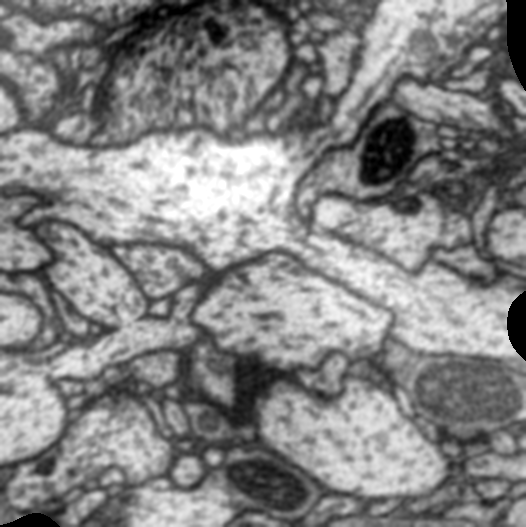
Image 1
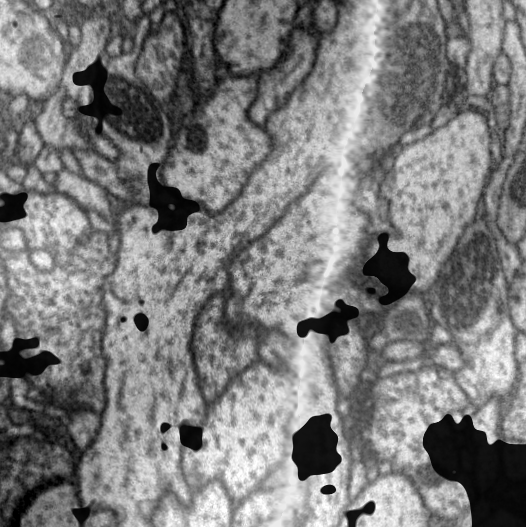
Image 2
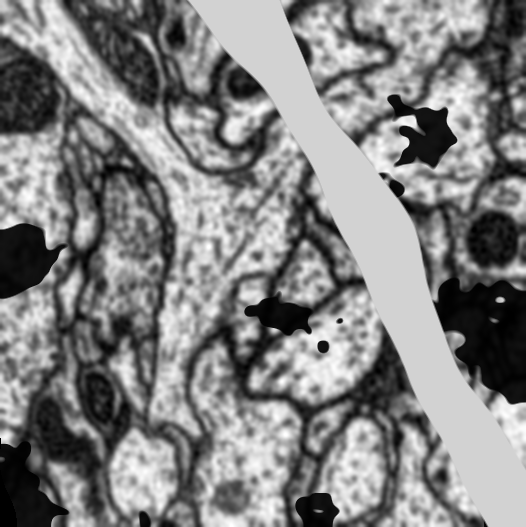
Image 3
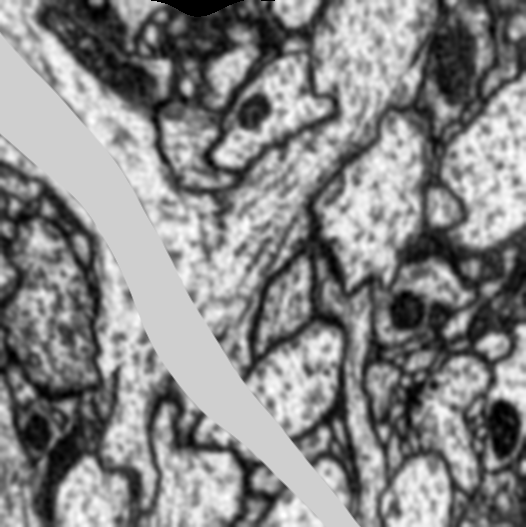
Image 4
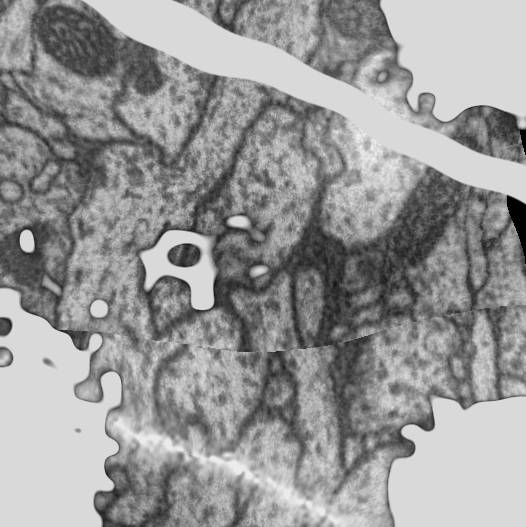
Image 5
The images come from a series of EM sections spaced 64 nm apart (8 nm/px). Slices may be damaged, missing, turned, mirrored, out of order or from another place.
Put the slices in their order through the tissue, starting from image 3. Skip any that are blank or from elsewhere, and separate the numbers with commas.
3, 4, 1, 2, 5

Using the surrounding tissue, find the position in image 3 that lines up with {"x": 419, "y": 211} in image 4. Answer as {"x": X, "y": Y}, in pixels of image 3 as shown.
{"x": 487, "y": 149}

